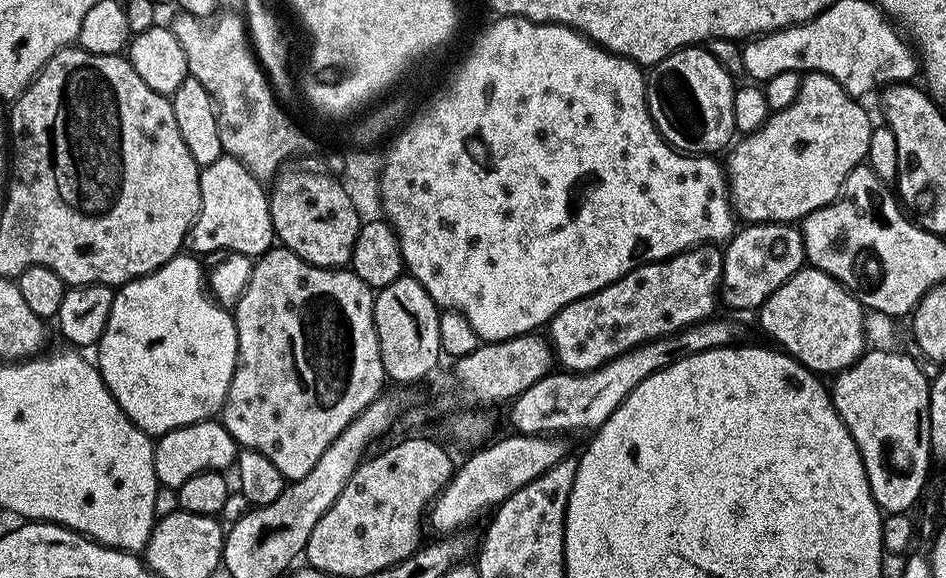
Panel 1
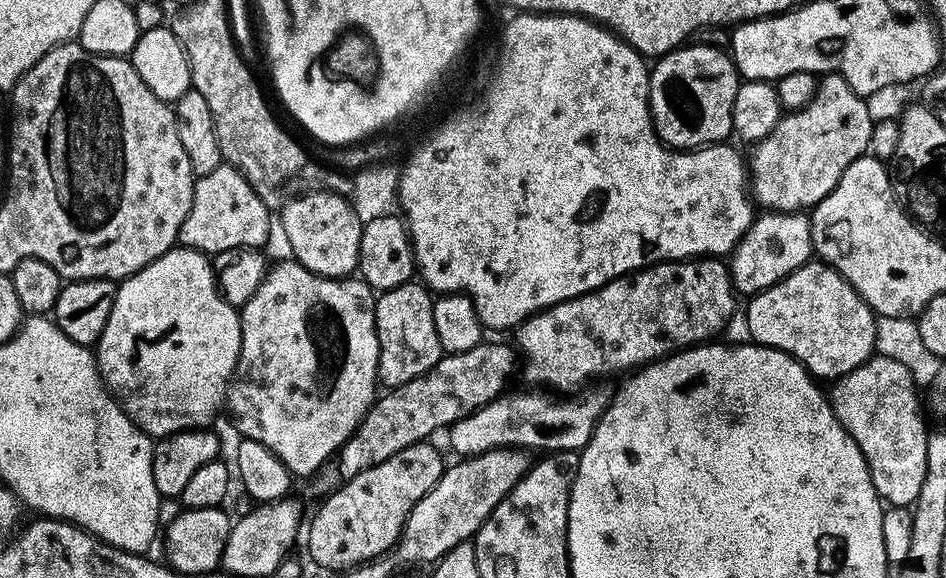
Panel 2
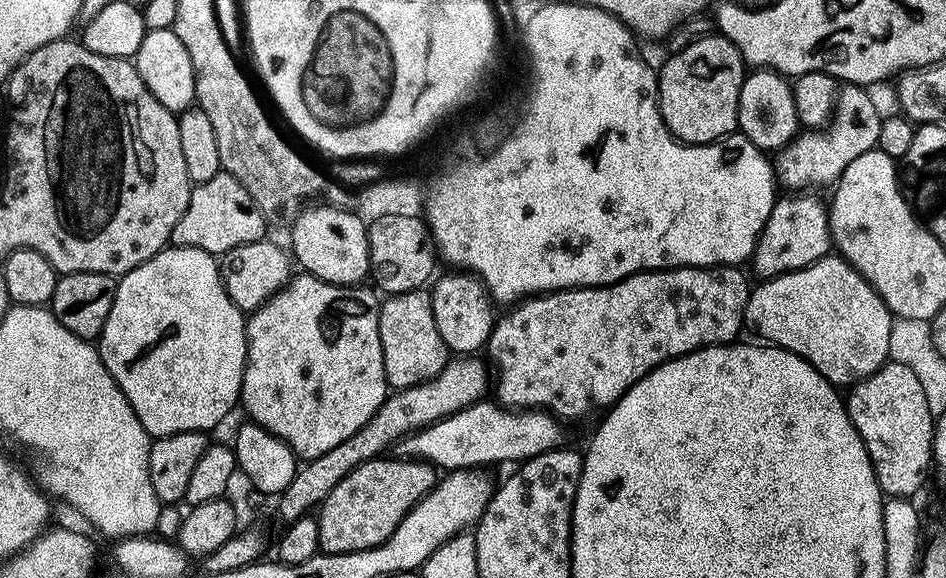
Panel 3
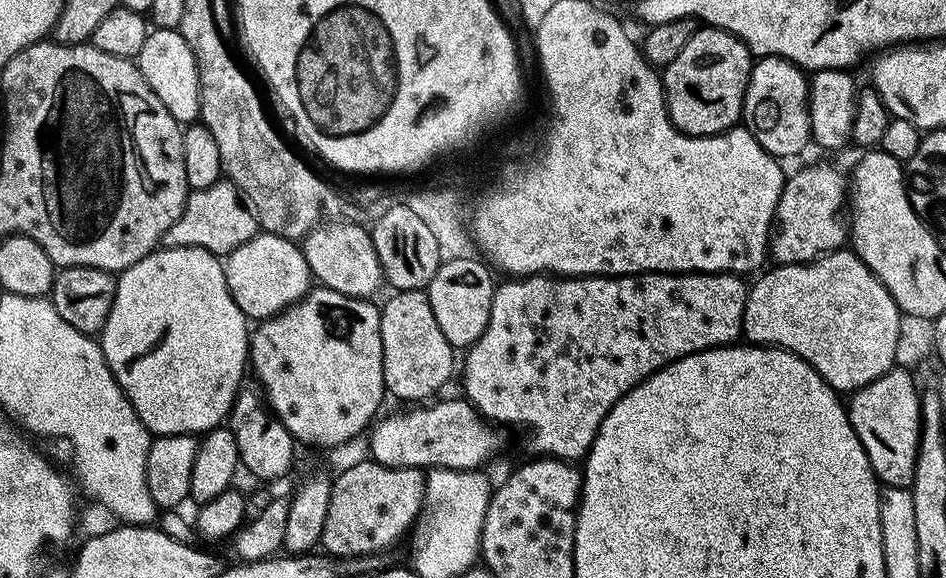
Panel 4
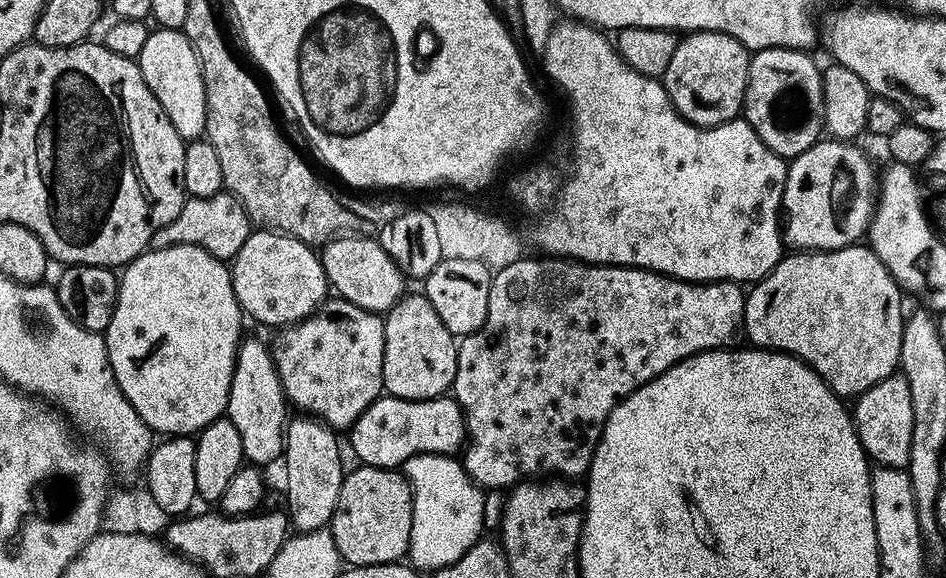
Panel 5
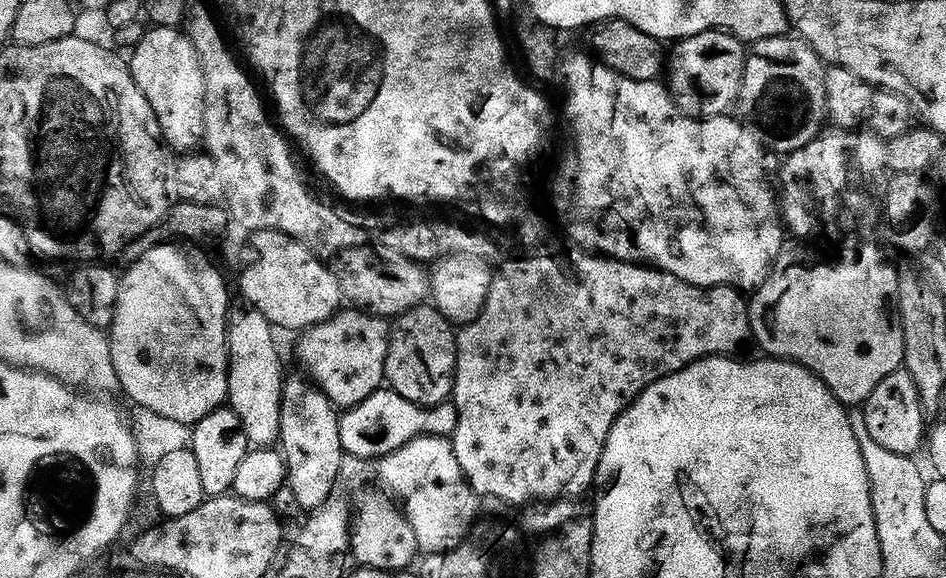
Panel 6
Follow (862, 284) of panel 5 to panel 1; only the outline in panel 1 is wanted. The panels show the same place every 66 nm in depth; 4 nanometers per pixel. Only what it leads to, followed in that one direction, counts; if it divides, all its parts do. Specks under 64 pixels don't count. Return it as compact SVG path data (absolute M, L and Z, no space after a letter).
M811 266L799 268L790 279L782 282L782 286L778 286L778 290L774 290L774 294L770 294L770 298L766 298L766 302L758 309L760 328L773 340L769 341L793 356L799 364L803 364L817 374L842 372L864 355L866 351L865 313L864 305L856 301L853 293L842 287L834 278L830 278L830 274Z

